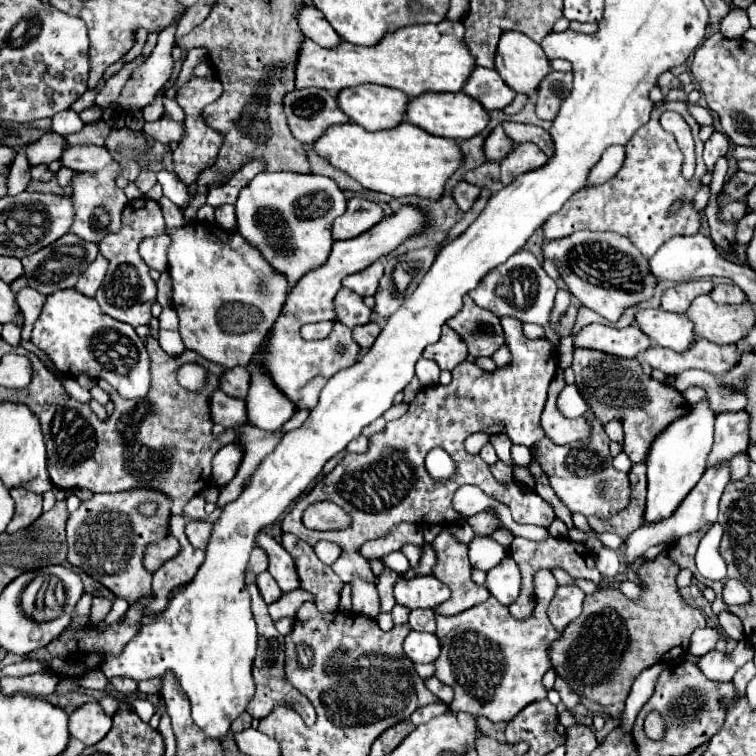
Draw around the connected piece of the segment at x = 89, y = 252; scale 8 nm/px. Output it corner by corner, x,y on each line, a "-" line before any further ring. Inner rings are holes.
67,233
61,239
57,239
53,245
47,245
43,249
39,249
37,253
23,257
23,267
25,267
25,277
29,281
29,287
37,289
43,295
49,295
57,289
69,289
75,287
81,273
89,267
89,263
97,257
99,247
87,241
81,241
77,235

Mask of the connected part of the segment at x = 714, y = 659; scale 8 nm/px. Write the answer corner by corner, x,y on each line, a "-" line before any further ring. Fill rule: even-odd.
739,643
733,653
721,653
721,651
709,651
699,659
701,671
713,679
713,681
731,681
737,669
753,659
755,649
749,643

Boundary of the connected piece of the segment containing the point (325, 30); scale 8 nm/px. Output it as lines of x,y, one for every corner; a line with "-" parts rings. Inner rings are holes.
303,5
301,9
297,9
297,17
299,17
299,25
305,37
317,41
321,47
335,47
341,37
337,37
335,29
325,21
323,13
311,5

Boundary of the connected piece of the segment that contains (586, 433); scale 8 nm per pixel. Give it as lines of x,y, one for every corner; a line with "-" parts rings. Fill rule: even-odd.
559,369
555,373
555,379
549,385
549,397
547,397
547,405
543,409
541,415
541,425
547,433
547,437
551,441
555,441
557,445
567,445
567,443
575,443
575,441
585,441
591,437
591,423
585,417
577,417
577,419
567,419
563,417
557,407
555,407
555,399
557,393
561,391
561,387
565,385
563,381
563,371

